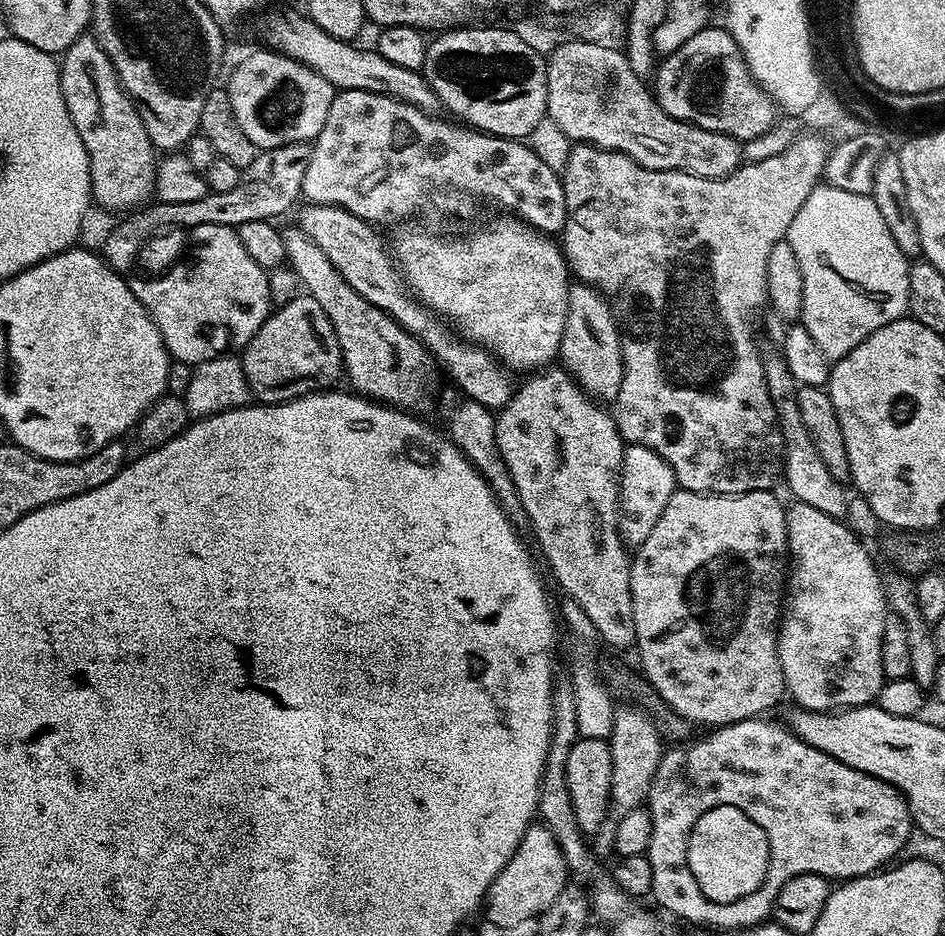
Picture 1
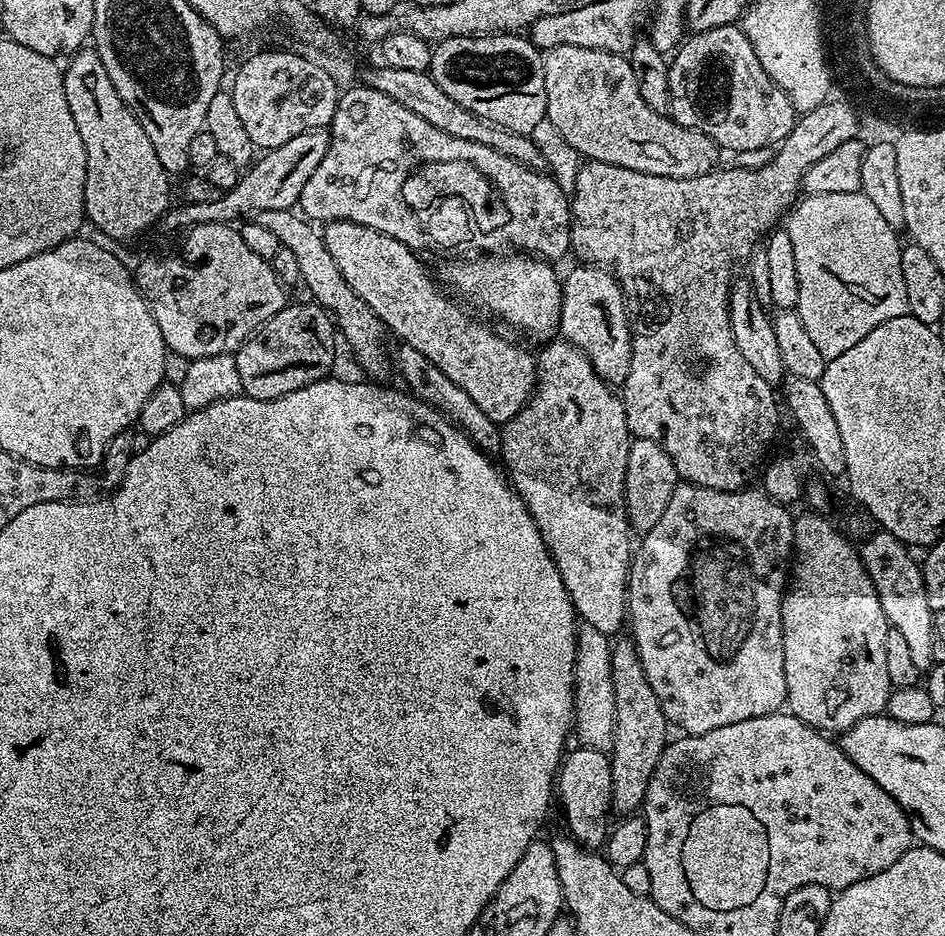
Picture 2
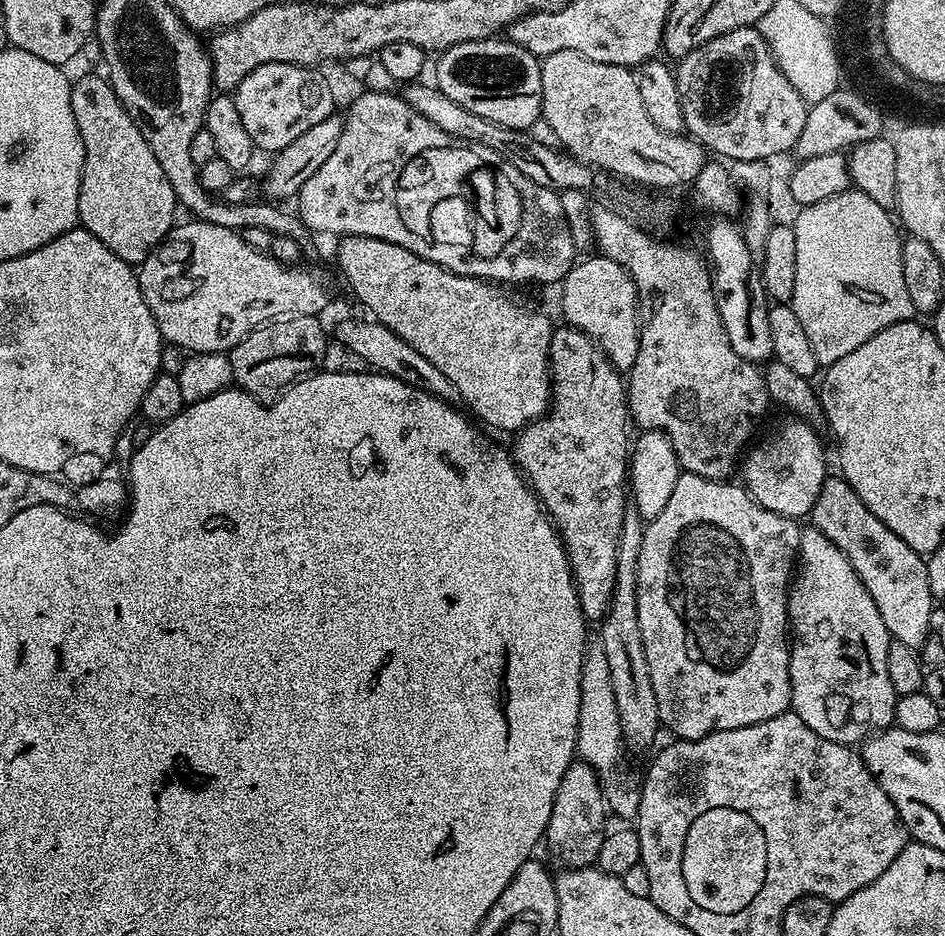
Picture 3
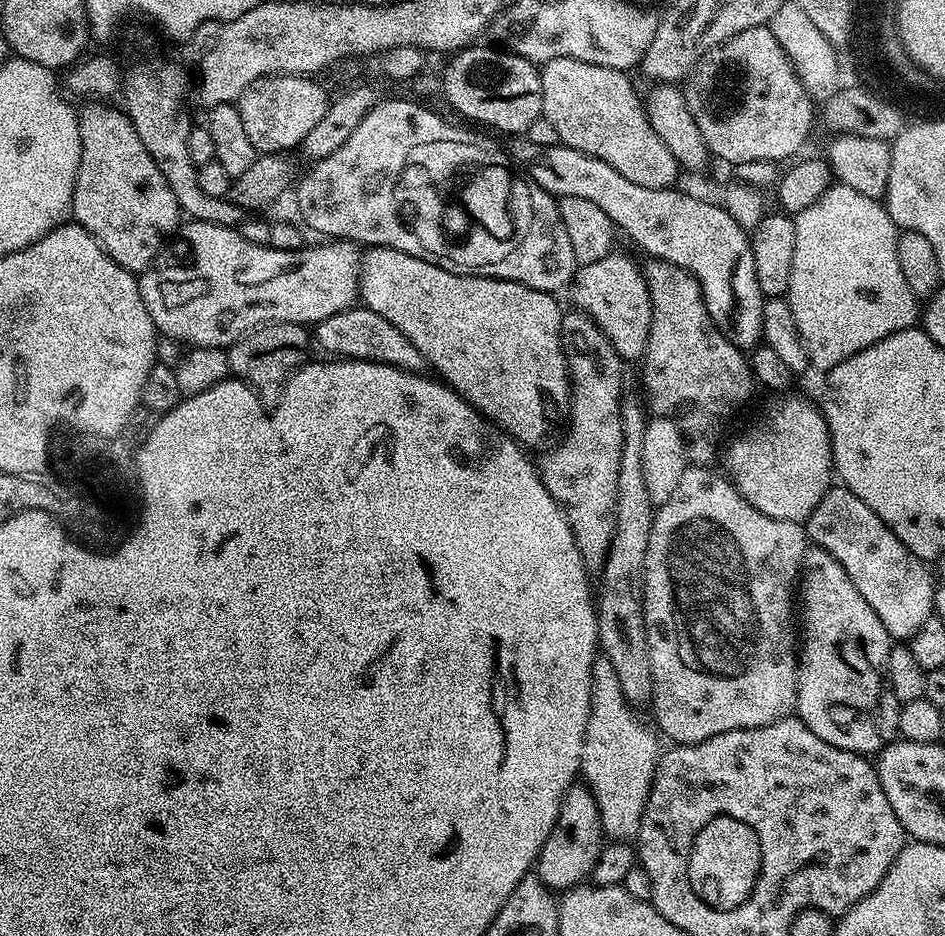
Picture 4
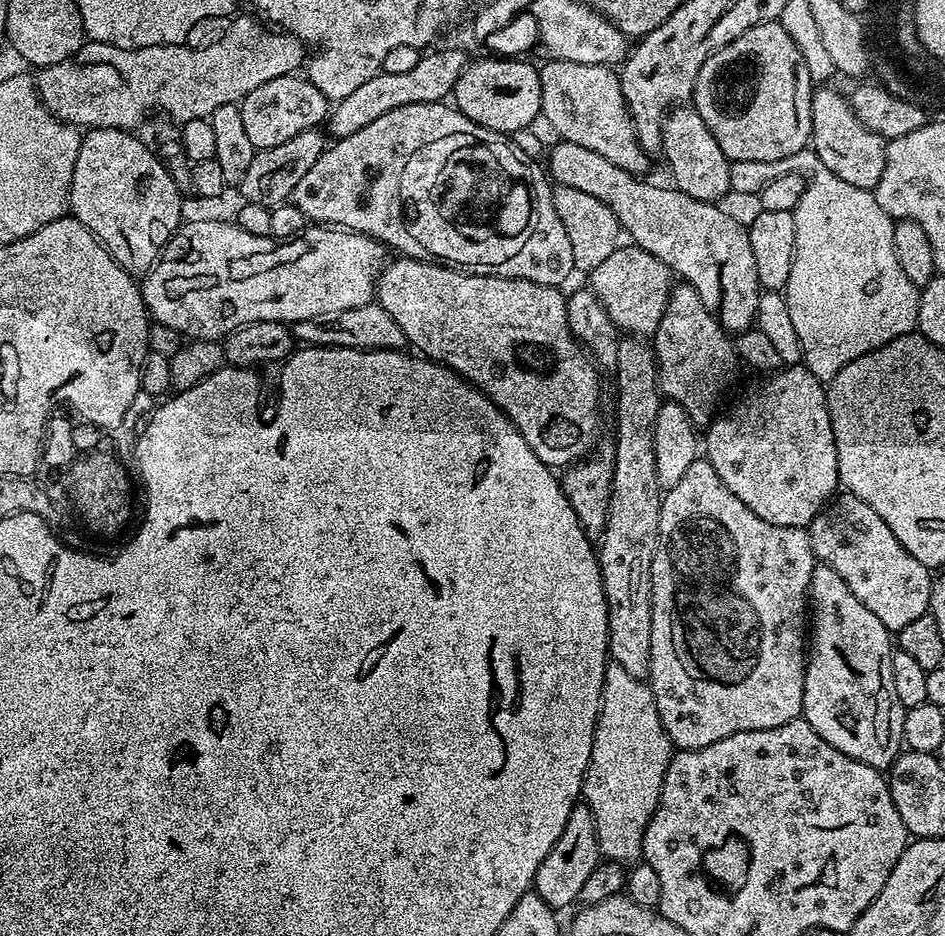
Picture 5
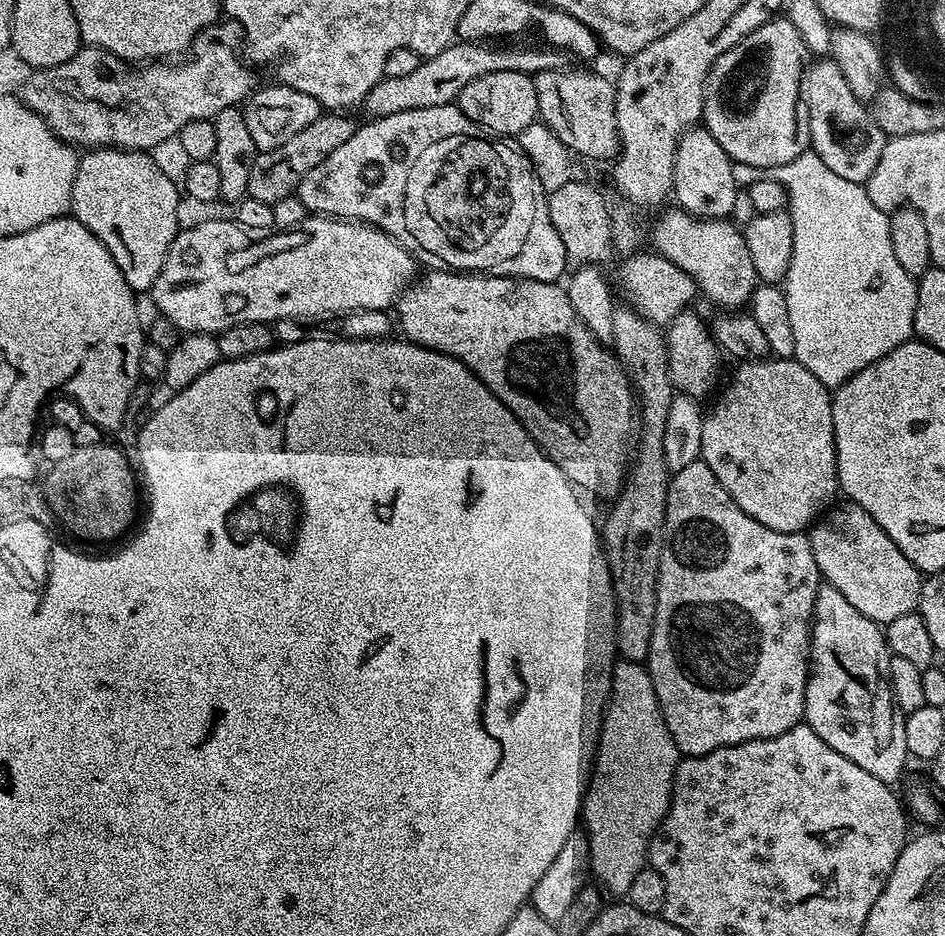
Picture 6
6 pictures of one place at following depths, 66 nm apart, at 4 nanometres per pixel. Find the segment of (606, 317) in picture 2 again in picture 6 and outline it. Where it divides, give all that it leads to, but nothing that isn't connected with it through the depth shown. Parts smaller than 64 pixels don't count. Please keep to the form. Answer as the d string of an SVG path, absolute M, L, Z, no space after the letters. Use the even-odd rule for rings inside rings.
M655 251L641 254L628 254L623 257L620 269L614 276L614 284L625 296L627 307L637 312L643 320L649 320L657 326L667 326L672 323L673 318L689 307L688 304L695 296L698 296L698 289L694 278L682 270L682 266L674 266L666 257L657 254Z

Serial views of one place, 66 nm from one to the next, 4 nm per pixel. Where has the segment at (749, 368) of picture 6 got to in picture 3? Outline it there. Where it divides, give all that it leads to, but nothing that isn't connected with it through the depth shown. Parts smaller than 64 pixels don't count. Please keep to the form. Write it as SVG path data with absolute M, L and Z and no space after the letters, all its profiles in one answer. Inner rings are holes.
M801 420L790 422L747 451L742 462L742 472L744 468L744 486L762 507L796 520L811 513L821 493L821 486L827 479L828 470L817 429Z

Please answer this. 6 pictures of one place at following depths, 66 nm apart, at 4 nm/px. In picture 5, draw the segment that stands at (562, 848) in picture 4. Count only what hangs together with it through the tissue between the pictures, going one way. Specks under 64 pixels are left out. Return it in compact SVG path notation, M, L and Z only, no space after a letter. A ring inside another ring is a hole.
M578 802L574 810L570 810L570 818L566 822L566 827L562 829L558 842L554 842L550 854L542 858L542 866L538 866L534 891L542 898L542 902L546 902L553 910L568 908L572 903L575 905L580 899L580 891L586 883L586 878L590 878L590 874L601 860L594 818L587 804Z

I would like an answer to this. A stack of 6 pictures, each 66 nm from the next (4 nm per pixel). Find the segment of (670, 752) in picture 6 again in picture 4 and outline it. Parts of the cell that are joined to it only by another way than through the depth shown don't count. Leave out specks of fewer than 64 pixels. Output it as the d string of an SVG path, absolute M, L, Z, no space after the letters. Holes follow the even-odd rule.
M597 655L592 667L592 701L582 746L580 776L594 794L602 830L612 842L628 842L639 833L656 763L662 755L662 748L656 745L657 733L651 727L648 729L636 712L639 711L629 704L626 694L622 694L610 658Z

